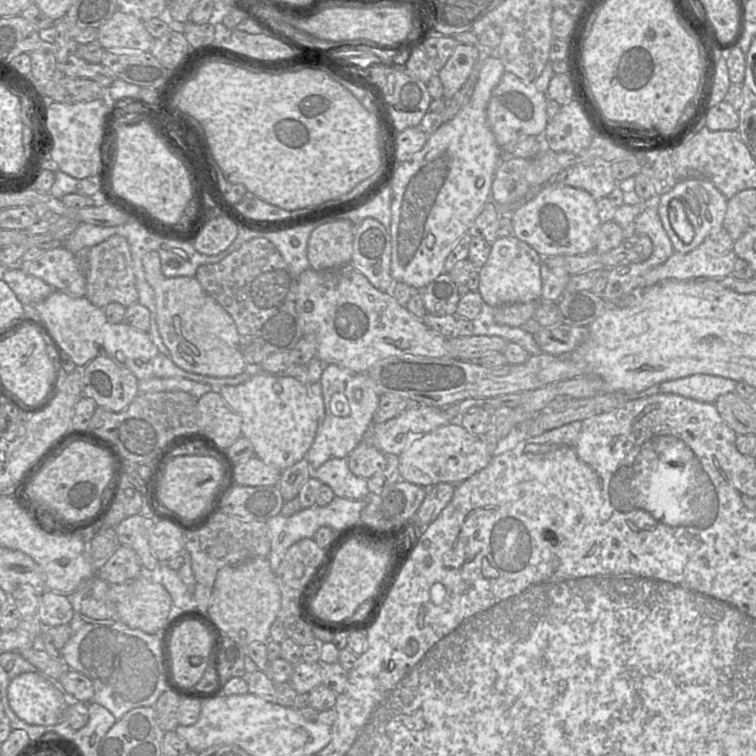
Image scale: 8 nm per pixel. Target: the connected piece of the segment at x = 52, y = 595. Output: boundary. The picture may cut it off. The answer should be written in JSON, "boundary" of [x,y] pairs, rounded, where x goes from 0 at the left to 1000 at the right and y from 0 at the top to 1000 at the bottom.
{"boundary":[[[61,780],[53,787],[52,819],[60,831],[67,831],[83,825],[91,825],[97,817],[97,804],[90,794],[91,786],[74,784],[69,780]]]}

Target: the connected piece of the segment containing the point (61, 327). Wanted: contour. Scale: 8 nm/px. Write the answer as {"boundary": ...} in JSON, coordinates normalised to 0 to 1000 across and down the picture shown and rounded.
{"boundary":[[[71,384],[61,396],[45,405],[45,414],[38,415],[62,430],[82,463],[102,487],[111,487],[130,470],[140,470],[155,481],[167,485],[183,503],[204,497],[202,479],[210,463],[196,439],[176,434],[167,427],[144,426],[138,410],[122,402],[114,392],[95,392]]]}

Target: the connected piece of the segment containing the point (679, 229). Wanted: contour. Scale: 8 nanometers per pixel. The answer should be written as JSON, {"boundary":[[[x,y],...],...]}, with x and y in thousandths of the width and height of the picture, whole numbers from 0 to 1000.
{"boundary":[[[933,237],[898,238],[882,255],[873,258],[870,283],[892,333],[911,335],[942,307],[955,300],[963,263]]]}

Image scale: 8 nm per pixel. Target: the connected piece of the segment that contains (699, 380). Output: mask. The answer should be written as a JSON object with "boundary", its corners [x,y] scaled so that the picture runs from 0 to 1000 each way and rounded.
{"boundary":[[[918,495],[885,503],[869,511],[869,519],[896,521],[930,533],[946,533],[956,521],[971,519],[975,505],[970,501],[937,495]]]}

